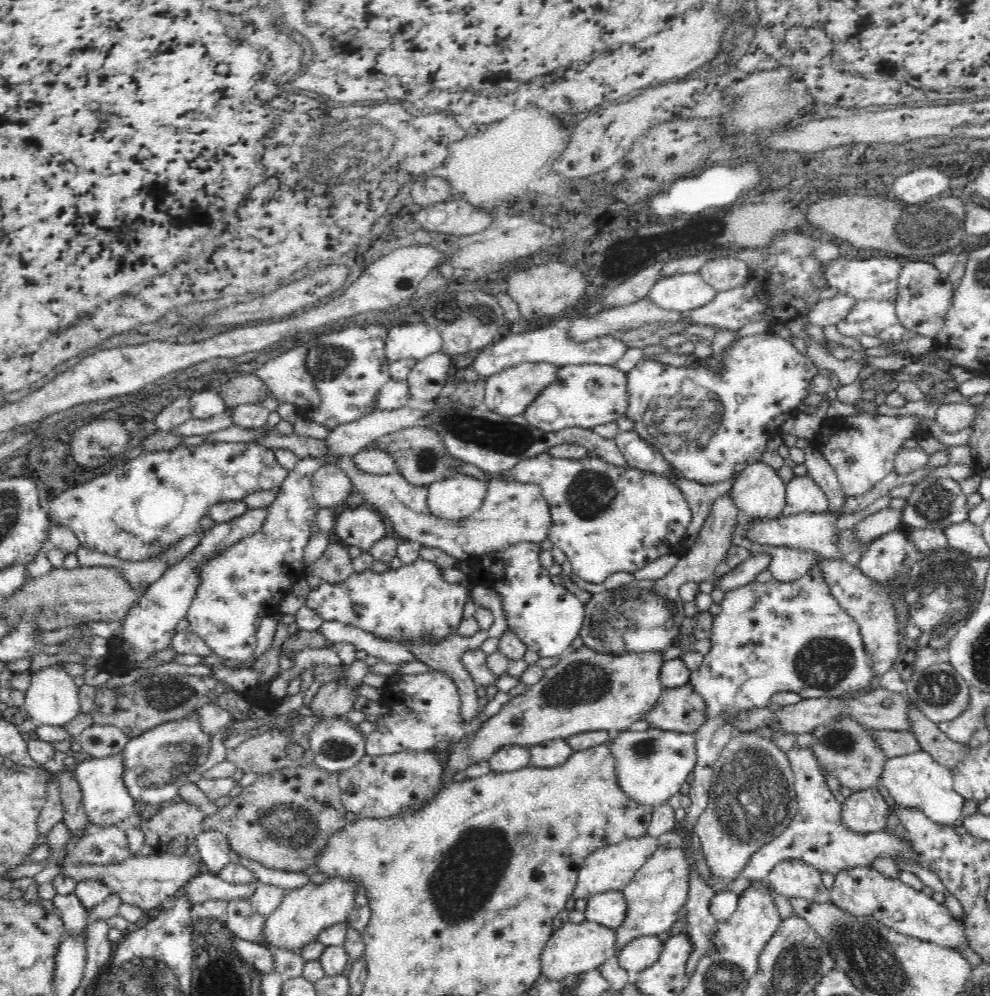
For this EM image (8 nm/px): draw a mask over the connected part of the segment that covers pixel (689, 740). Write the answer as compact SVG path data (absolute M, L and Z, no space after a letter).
M649 729L640 731L622 731L617 738L611 741L611 752L615 757L616 773L619 786L630 800L656 808L663 805L672 796L679 796L681 786L686 783L690 772L694 771L697 764L697 749L695 734L684 732L664 731Z

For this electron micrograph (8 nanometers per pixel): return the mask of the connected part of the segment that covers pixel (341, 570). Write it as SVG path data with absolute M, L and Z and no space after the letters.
M333 539L306 574L319 576L322 580L334 584L345 581L354 573L348 548L342 542Z

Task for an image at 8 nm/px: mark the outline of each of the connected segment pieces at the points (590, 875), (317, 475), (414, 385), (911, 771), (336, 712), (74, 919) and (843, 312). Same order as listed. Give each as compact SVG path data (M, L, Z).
M652 835L639 836L635 839L621 840L620 844L612 844L608 848L602 848L598 852L592 852L585 864L578 871L578 878L572 897L580 903L587 900L590 895L602 891L622 891L623 888L634 878L640 867L654 855L660 847L658 839Z
M330 463L314 473L310 492L318 506L332 509L342 505L352 489L350 477L340 467Z
M442 350L416 361L406 382L415 400L433 401L453 375L452 359Z
M925 751L907 753L888 759L881 776L896 804L918 809L935 823L954 825L962 817L965 799L954 791L954 774Z
M336 681L324 683L314 695L309 708L316 717L324 718L343 717L354 709L354 701L359 696L359 691L352 690Z
M75 892L67 895L56 893L50 906L56 910L60 919L62 919L66 933L81 935L86 932L91 919Z
M838 294L829 300L821 300L810 309L806 318L808 322L814 323L824 328L830 325L838 325L848 314L852 312L852 308L856 307L856 300L850 296L842 296Z

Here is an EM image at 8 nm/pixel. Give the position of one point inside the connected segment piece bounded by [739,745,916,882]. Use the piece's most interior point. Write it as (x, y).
(816, 835)

